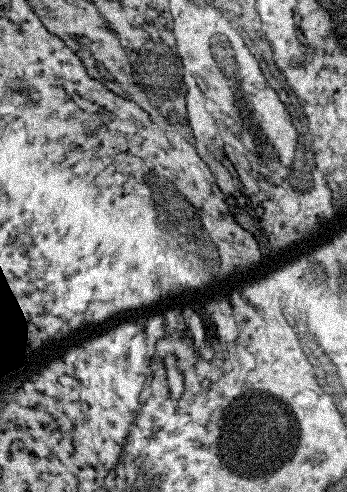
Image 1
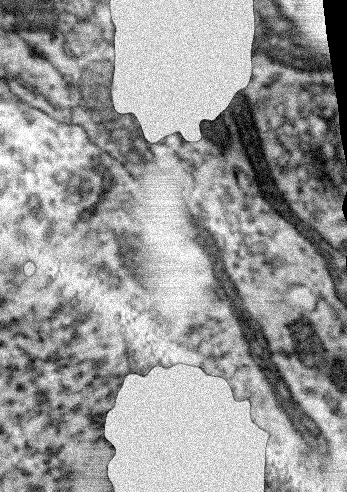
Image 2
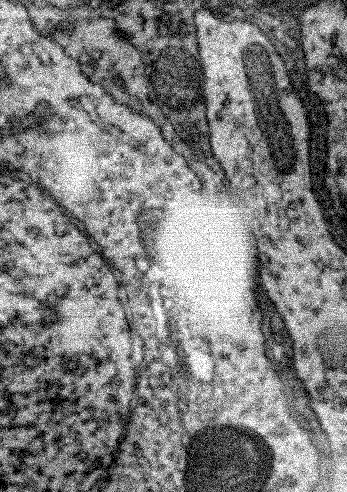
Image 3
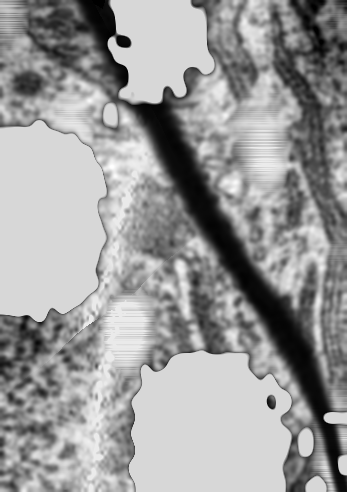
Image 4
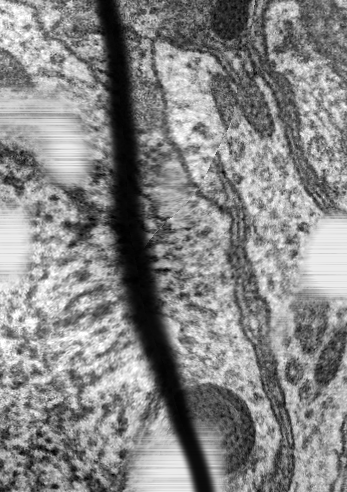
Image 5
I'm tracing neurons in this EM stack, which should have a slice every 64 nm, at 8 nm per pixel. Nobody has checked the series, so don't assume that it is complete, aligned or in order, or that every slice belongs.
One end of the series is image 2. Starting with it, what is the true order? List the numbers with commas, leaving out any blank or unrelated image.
2, 5, 3, 1, 4

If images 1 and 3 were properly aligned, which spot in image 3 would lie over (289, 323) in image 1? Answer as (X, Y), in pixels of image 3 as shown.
(275, 364)

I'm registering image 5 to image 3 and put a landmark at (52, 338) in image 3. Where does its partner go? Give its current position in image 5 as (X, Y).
(54, 347)

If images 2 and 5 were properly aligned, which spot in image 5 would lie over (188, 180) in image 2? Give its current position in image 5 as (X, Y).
(230, 154)

